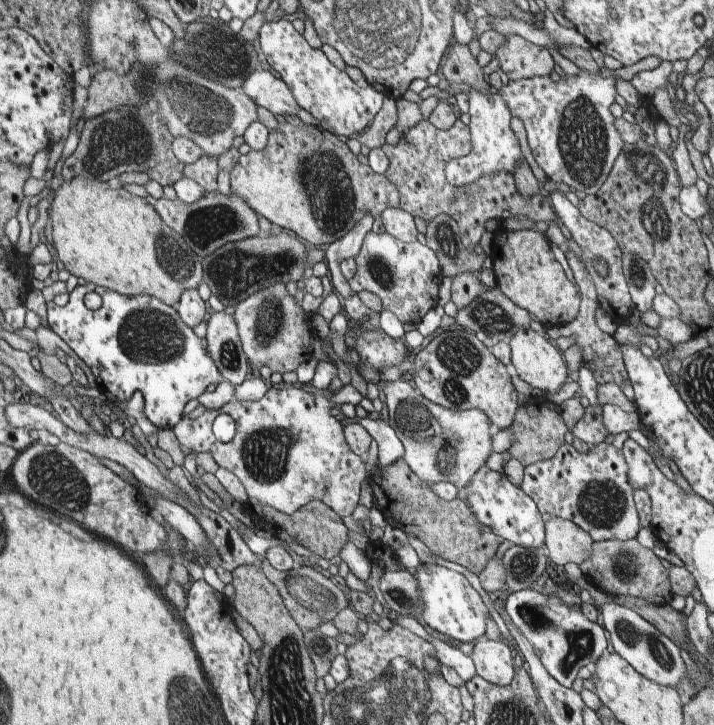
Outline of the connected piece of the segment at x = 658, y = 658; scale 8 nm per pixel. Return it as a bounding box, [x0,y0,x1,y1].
[598,601,687,689]

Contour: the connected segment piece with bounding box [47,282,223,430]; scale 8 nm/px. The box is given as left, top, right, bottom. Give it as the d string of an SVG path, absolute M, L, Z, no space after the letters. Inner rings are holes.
M89 282L87 284L78 285L70 294L69 301L66 306L58 306L54 301L47 302L47 314L49 327L74 350L76 356L82 360L85 369L89 373L92 383L95 387L94 394L97 398L107 398L109 400L122 400L122 402L129 401L132 395L136 391L140 391L145 400L144 412L146 418L159 429L172 429L176 426L178 422L182 420L185 416L184 406L188 404L191 400L196 400L200 394L202 394L210 384L214 386L219 386L223 378L221 376L220 368L217 363L214 362L213 355L210 354L208 342L204 337L199 337L193 329L191 329L182 319L178 311L172 307L172 305L165 303L159 298L148 296L147 294L137 294L137 295L123 295L118 291L112 289L106 289L104 287L98 286L96 283ZM87 292L97 292L102 297L103 303L101 308L98 310L90 310L88 306L84 303L84 296Z

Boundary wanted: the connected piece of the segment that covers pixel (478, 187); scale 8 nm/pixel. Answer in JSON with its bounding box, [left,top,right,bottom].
[380,119,562,253]

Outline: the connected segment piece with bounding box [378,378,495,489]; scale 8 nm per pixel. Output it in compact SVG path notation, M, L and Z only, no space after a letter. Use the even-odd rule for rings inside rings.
M409 378L378 382L386 396L389 423L405 448L403 459L426 482L452 482L464 488L493 453L495 427L482 409L444 408L427 399Z

